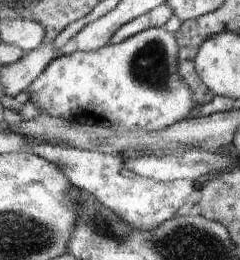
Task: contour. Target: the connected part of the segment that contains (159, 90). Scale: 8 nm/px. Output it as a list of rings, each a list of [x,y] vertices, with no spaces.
[[[153,27],[96,51],[55,57],[25,90],[36,108],[61,120],[129,132],[164,130],[190,119],[196,106],[190,88],[178,76],[177,55],[174,33]]]

